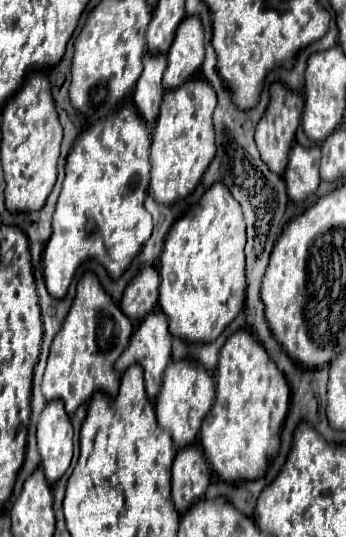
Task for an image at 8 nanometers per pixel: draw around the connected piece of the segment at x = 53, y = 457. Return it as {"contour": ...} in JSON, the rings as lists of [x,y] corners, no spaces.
{"contour":[[[48,403],[38,421],[38,449],[46,481],[54,485],[70,467],[74,455],[74,431],[62,403]]]}

